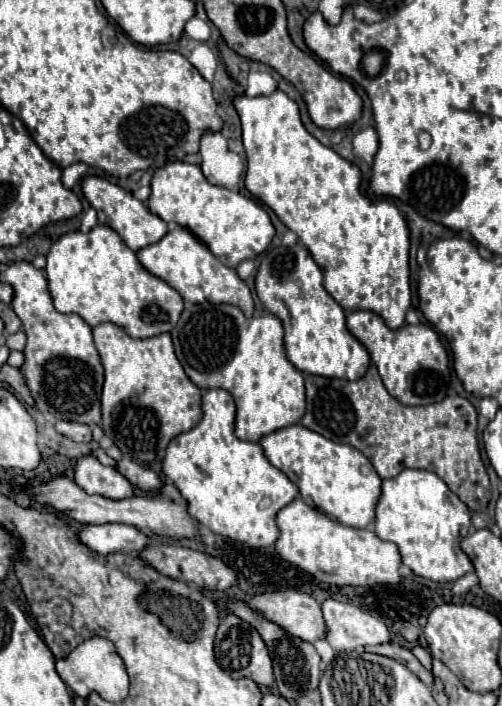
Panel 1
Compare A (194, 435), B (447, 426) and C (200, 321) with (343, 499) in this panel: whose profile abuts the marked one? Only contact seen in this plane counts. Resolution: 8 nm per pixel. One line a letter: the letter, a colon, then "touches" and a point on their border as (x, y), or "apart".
A: touches (279, 469)
B: touches (345, 443)
C: touches (278, 429)

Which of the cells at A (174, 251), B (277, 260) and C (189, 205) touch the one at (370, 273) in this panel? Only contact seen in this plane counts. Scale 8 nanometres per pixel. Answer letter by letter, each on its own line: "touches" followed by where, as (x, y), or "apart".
A: apart
B: touches (322, 276)
C: touches (260, 202)

